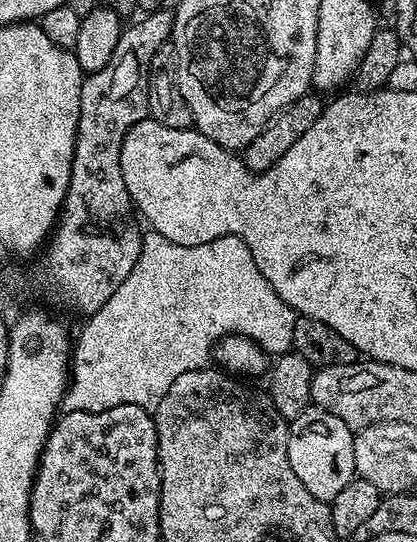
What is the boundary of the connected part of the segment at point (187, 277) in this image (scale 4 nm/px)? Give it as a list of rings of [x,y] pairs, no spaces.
[[[153,230],[147,231],[142,237],[142,253],[136,266],[132,266],[132,274],[128,274],[128,278],[124,278],[124,282],[120,282],[120,290],[116,290],[116,294],[112,294],[112,298],[108,298],[108,302],[104,302],[104,306],[100,306],[100,310],[96,310],[96,314],[92,314],[83,323],[86,325],[83,326],[82,333],[79,336],[77,333],[76,339],[73,341],[73,368],[68,376],[66,394],[62,398],[61,407],[66,412],[103,412],[104,410],[112,410],[116,406],[135,404],[141,408],[153,410],[157,408],[160,398],[164,398],[164,394],[168,394],[168,386],[172,386],[172,382],[176,382],[176,378],[180,378],[180,374],[188,374],[188,370],[204,368],[211,363],[214,346],[222,337],[231,334],[251,336],[253,340],[257,340],[267,354],[281,354],[291,351],[294,347],[294,327],[297,321],[298,316],[294,309],[288,306],[288,302],[284,302],[284,298],[280,298],[280,294],[276,294],[276,290],[272,290],[268,278],[264,278],[264,274],[260,274],[260,270],[256,266],[256,258],[252,258],[252,250],[248,250],[242,237],[221,236],[200,246],[180,246],[176,242],[164,238],[164,234]]]

